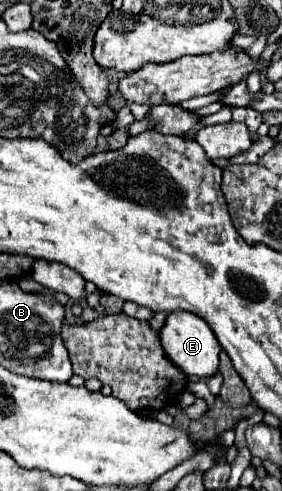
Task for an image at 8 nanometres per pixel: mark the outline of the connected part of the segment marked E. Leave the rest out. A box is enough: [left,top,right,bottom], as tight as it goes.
[158,312,220,378]

